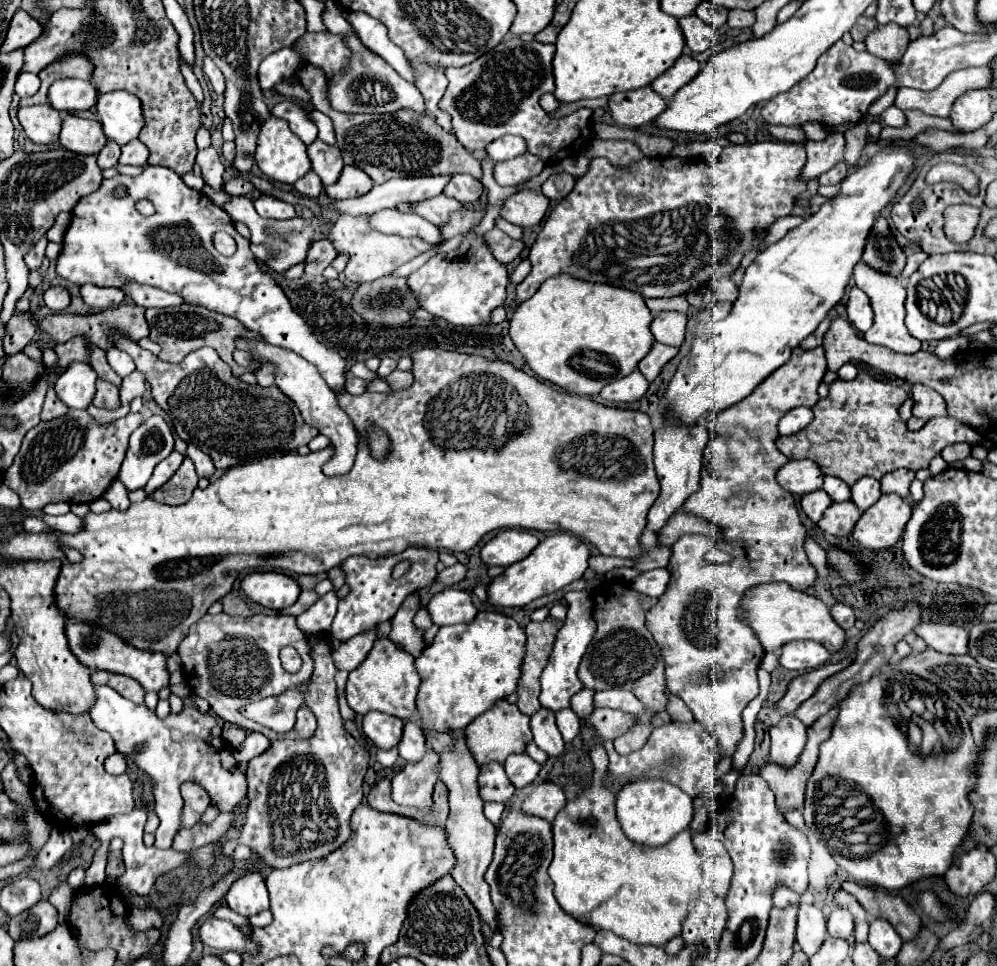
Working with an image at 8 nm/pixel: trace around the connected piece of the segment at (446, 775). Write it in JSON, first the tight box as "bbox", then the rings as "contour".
{"bbox":[438,731,498,933],"contour":[[[448,731],[448,735],[454,741],[454,747],[448,753],[440,753],[440,763],[438,763],[438,779],[448,787],[448,805],[450,805],[450,815],[446,821],[446,841],[452,847],[456,855],[456,865],[452,867],[450,875],[458,881],[458,885],[466,891],[468,899],[476,905],[478,913],[482,915],[484,923],[490,927],[492,933],[498,931],[498,915],[496,907],[492,905],[490,899],[490,889],[484,879],[484,873],[492,861],[492,851],[494,851],[494,837],[496,837],[496,827],[484,817],[482,813],[482,799],[478,795],[478,765],[466,745],[466,737],[462,731]]]}

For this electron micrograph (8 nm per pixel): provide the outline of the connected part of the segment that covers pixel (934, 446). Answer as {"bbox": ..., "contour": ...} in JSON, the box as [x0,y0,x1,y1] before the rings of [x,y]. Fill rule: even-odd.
{"bbox":[776,371,980,487],"contour":[[[860,371],[852,381],[836,379],[830,385],[830,395],[820,399],[820,405],[812,407],[812,423],[800,433],[780,435],[776,439],[776,447],[788,459],[816,461],[824,475],[834,475],[852,487],[860,477],[866,475],[882,479],[886,473],[902,467],[910,471],[926,469],[944,447],[960,441],[980,441],[978,433],[970,425],[962,425],[952,417],[932,419],[920,431],[910,431],[898,415],[898,407],[906,401],[906,397],[908,391],[896,381],[880,381],[866,371]],[[866,445],[870,451],[864,449]]]}

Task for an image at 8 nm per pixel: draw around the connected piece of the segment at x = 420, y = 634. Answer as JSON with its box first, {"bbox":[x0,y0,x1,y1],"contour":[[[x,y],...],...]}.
{"bbox":[390,593,428,657],"contour":[[[418,593],[408,595],[400,605],[398,613],[392,617],[392,631],[390,631],[390,639],[400,643],[414,657],[418,657],[428,647],[424,631],[416,629],[414,625],[414,615],[418,609],[420,609],[420,595]]]}

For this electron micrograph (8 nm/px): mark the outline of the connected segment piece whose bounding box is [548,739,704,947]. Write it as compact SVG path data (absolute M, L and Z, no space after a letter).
M598 739L590 753L594 765L590 789L582 791L576 799L568 801L552 823L554 859L548 869L548 875L554 881L554 895L560 907L584 925L612 931L614 935L638 945L664 947L672 937L680 935L690 903L702 893L704 887L702 857L696 853L688 831L682 831L664 847L646 847L628 841L616 817L616 807L614 807L616 797L604 787L604 778L608 772L608 757L602 742L602 739Z

